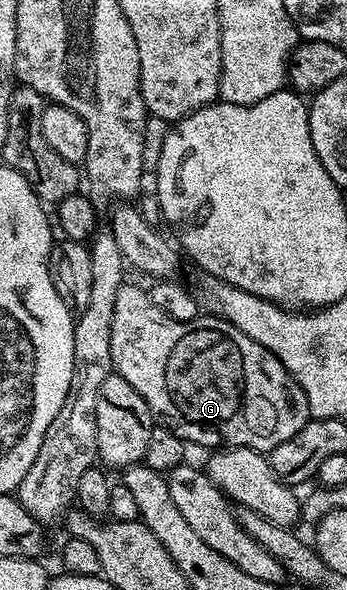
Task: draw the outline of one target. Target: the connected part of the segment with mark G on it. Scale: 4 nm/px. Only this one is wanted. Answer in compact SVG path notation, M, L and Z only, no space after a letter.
M123 285L119 289L119 294L115 297L115 313L111 317L111 361L113 362L113 371L121 375L123 381L127 381L127 385L131 385L131 389L135 389L135 393L139 393L139 397L143 397L143 401L147 401L149 410L164 426L169 428L171 433L175 433L179 438L184 439L186 444L198 443L201 447L209 447L208 449L218 446L218 435L225 442L222 444L226 448L250 447L252 451L268 453L275 450L283 441L295 437L295 433L304 429L311 418L308 399L291 373L284 368L279 358L275 357L275 353L269 352L263 345L259 345L257 341L244 335L238 327L232 327L226 319L222 319L213 313L208 313L209 315L202 314L200 317L186 323L175 321L171 317L167 317L167 313L162 313L160 309L155 309L155 305L151 305L151 297L144 286L142 288L129 286Z

